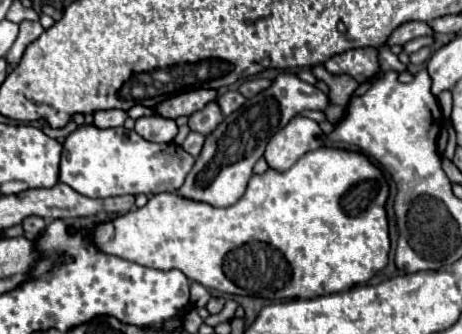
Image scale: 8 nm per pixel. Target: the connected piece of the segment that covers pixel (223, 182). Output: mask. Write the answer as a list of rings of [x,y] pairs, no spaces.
[[[280,73],[268,89],[248,99],[242,105],[242,109],[234,111],[232,115],[226,115],[222,123],[210,135],[206,135],[204,149],[198,155],[192,171],[188,173],[178,193],[194,201],[206,201],[214,207],[234,205],[244,195],[248,179],[252,175],[252,167],[264,155],[268,139],[274,133],[278,133],[298,113],[306,109],[324,111],[328,105],[330,99],[326,93],[322,93],[310,83],[300,81],[292,73]]]

